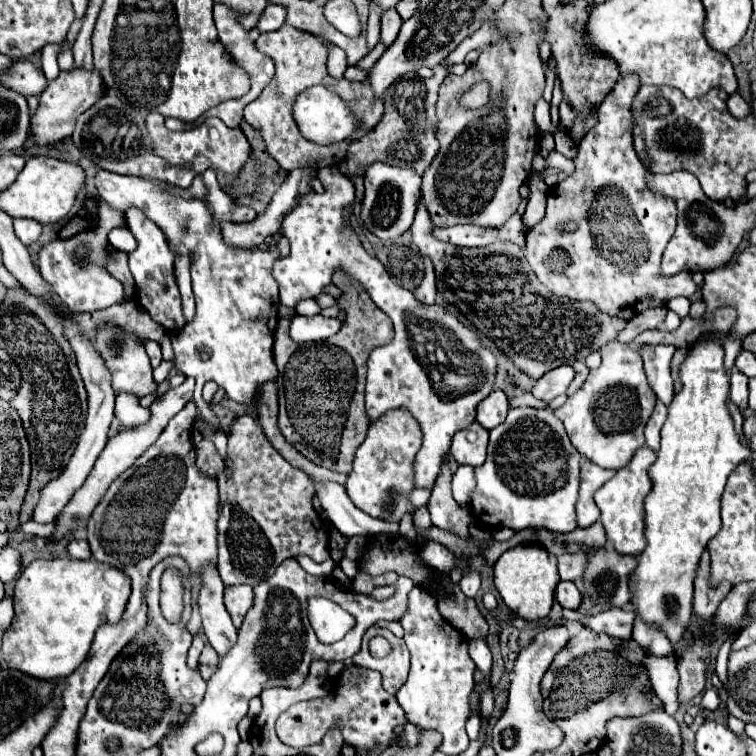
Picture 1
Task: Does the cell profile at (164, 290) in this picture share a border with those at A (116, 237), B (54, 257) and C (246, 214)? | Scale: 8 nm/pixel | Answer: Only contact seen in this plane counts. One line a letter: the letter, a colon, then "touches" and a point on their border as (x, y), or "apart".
A: touches (134, 238)
B: touches (125, 218)
C: apart

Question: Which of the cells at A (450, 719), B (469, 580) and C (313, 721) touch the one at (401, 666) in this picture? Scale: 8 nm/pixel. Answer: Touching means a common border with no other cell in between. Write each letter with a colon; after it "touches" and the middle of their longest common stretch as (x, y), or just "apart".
A: touches (410, 664)
B: apart
C: touches (380, 677)

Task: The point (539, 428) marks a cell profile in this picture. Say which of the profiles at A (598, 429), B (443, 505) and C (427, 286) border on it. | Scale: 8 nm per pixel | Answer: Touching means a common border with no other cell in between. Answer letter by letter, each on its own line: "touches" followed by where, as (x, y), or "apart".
A: touches (566, 432)
B: touches (471, 514)
C: apart

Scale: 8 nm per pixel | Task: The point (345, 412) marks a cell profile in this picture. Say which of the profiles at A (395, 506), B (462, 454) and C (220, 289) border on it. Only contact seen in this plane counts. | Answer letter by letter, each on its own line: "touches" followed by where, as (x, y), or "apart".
A: touches (358, 447)
B: apart
C: touches (273, 351)

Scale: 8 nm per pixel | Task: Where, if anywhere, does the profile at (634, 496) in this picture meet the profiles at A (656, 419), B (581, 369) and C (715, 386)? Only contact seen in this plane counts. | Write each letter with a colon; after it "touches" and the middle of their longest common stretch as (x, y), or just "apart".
A: touches (650, 448)
B: apart
C: touches (644, 501)

